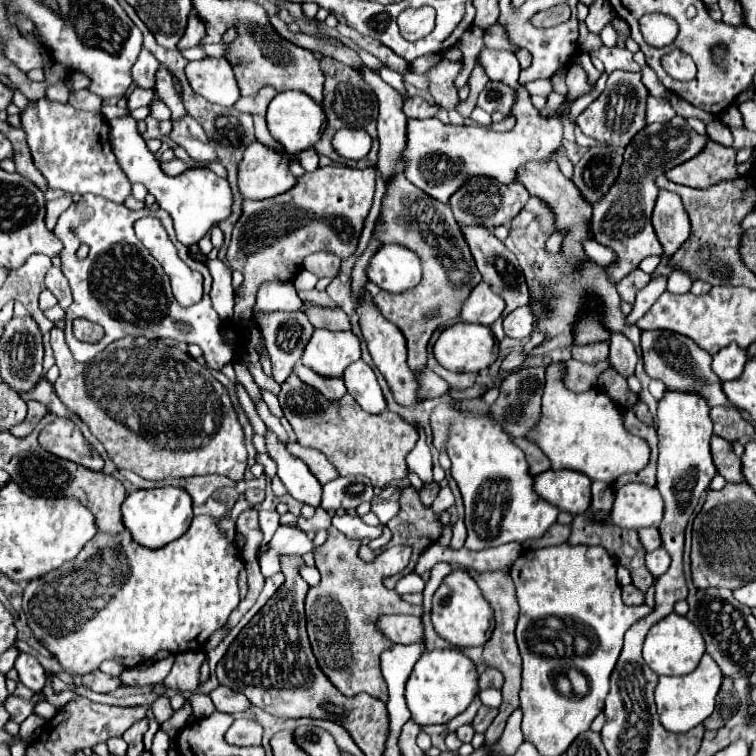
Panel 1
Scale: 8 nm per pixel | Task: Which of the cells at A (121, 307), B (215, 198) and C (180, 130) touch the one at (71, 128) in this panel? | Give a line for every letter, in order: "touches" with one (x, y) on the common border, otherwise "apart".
A: touches (102, 198)
B: touches (115, 156)
C: apart

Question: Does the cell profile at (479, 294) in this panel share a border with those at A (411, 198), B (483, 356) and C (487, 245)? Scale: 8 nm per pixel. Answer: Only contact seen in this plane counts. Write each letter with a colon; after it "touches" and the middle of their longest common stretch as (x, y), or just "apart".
A: touches (466, 298)
B: touches (473, 323)
C: touches (494, 292)

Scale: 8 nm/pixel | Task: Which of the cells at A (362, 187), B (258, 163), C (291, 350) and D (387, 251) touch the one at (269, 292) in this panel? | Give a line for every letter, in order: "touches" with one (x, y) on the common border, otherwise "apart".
A: touches (261, 286)
B: apart
C: touches (277, 310)
D: apart

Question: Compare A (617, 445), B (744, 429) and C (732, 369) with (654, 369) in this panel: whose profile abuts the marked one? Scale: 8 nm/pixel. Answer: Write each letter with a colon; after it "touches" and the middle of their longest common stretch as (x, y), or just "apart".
A: apart
B: touches (720, 405)
C: touches (714, 371)

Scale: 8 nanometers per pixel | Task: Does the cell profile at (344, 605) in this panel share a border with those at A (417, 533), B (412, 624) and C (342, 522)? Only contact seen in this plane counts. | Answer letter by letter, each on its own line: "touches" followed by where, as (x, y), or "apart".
A: touches (379, 554)
B: touches (391, 614)
C: touches (344, 534)

